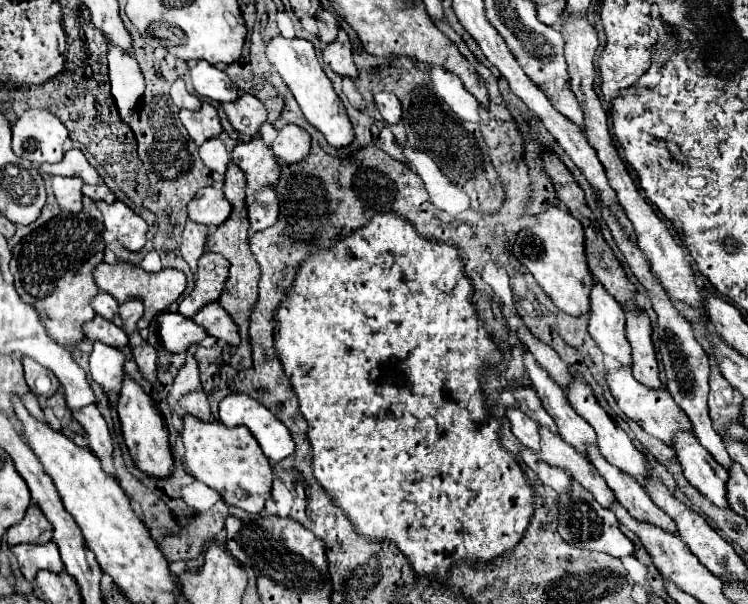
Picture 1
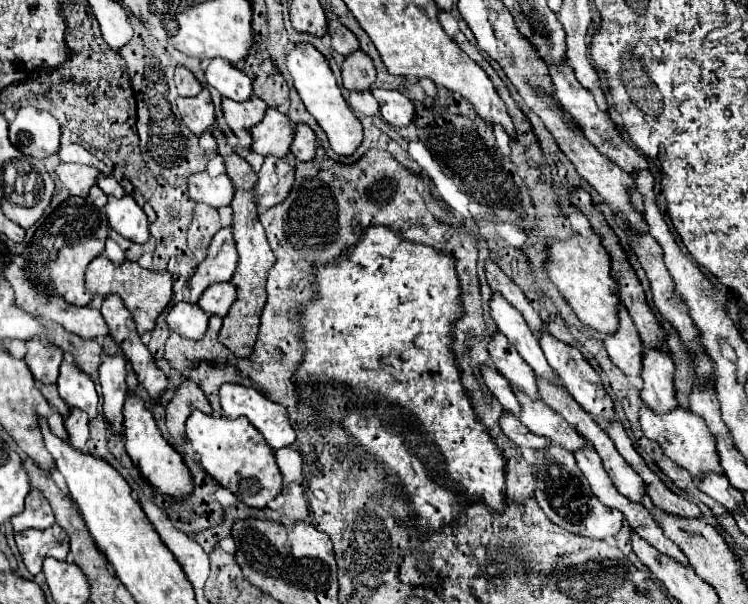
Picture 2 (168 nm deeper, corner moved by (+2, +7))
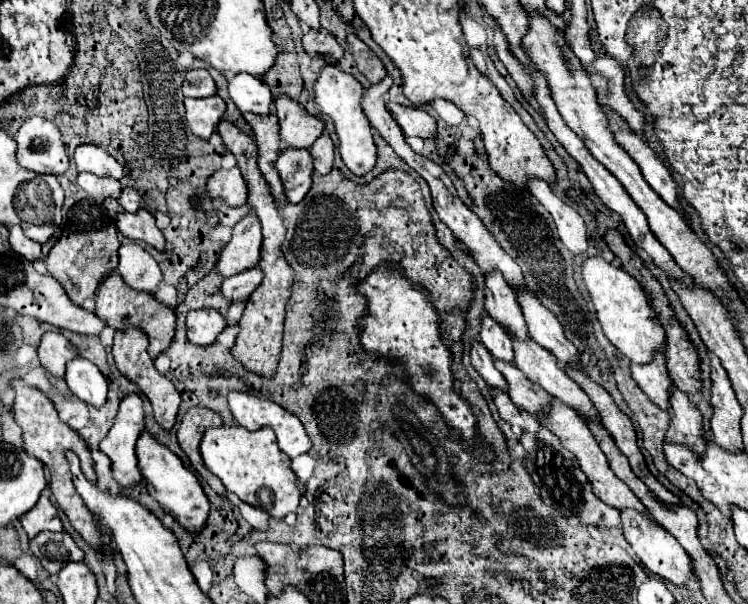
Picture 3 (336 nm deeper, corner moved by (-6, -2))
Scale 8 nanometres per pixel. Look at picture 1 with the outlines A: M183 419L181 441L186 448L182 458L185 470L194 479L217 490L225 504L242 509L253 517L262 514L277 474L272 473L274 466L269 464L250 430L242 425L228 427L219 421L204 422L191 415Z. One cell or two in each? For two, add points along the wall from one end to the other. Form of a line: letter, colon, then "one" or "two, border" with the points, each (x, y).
A: one

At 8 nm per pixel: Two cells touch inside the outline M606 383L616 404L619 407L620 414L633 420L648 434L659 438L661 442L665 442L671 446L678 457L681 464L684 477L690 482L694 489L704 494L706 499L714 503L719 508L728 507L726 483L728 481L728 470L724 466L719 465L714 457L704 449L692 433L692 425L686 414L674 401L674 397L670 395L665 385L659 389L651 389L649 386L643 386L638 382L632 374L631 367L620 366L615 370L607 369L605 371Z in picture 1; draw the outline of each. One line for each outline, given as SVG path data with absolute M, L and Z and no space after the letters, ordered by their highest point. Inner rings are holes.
M620 366L615 370L607 369L605 371L606 383L616 404L619 407L620 414L624 417L633 420L648 434L659 438L661 442L665 442L668 446L673 443L673 435L679 430L692 431L692 425L686 414L683 414L682 409L674 401L674 397L670 395L665 385L659 389L651 389L649 386L643 386L641 382L638 382L632 374L631 367Z
M679 430L673 435L671 447L678 457L684 477L694 489L719 508L728 507L726 483L728 470L719 465L689 430Z

